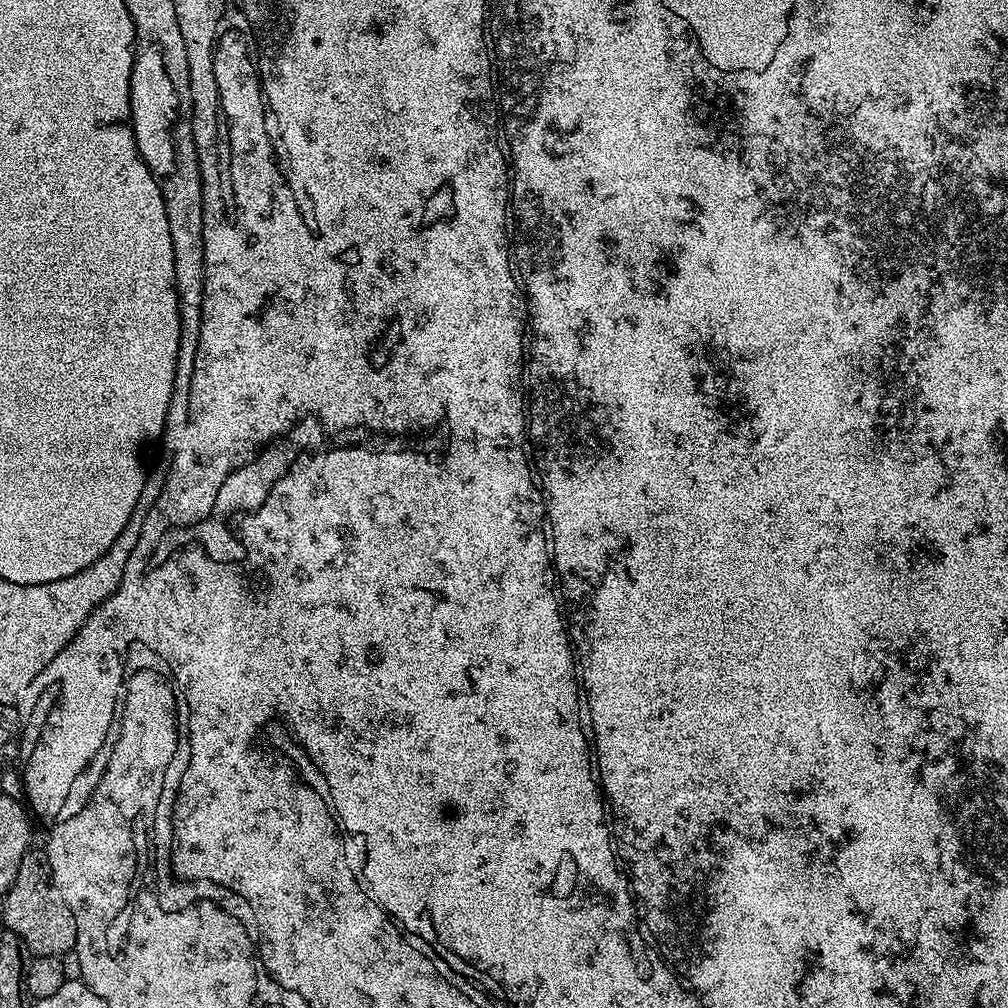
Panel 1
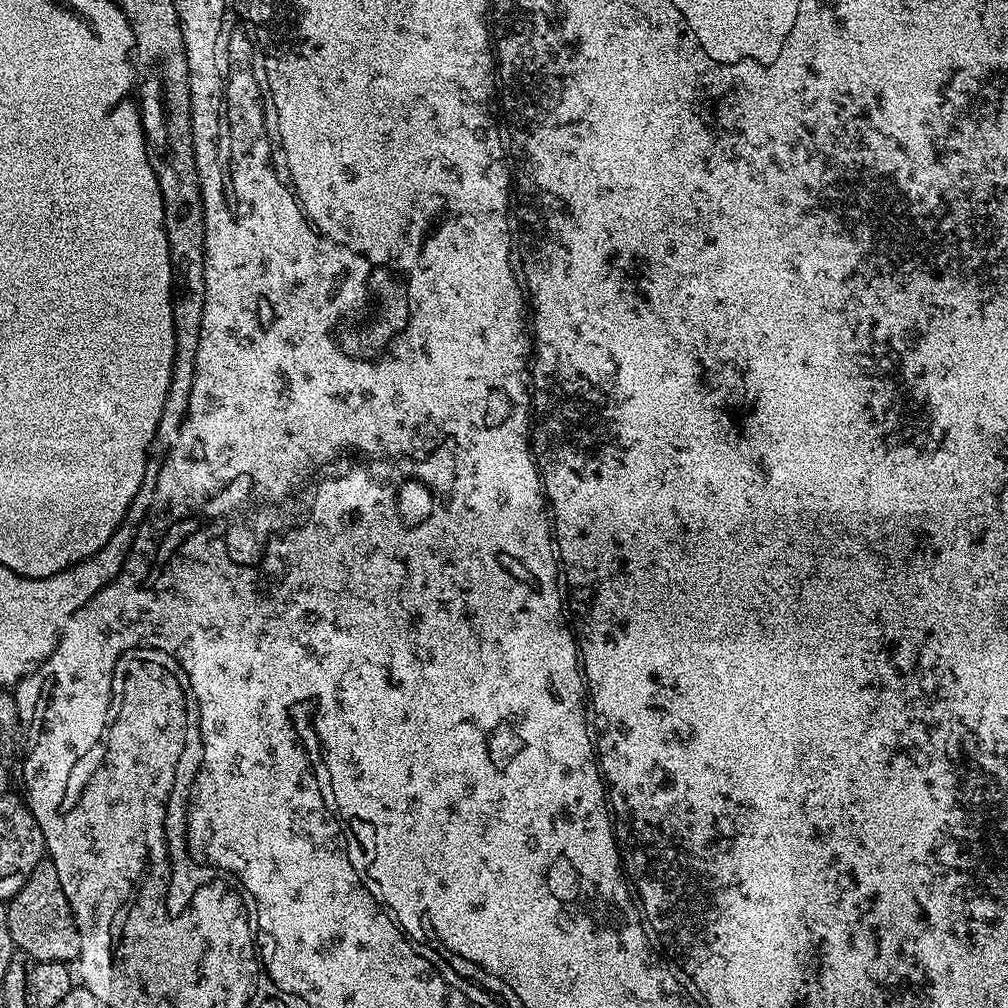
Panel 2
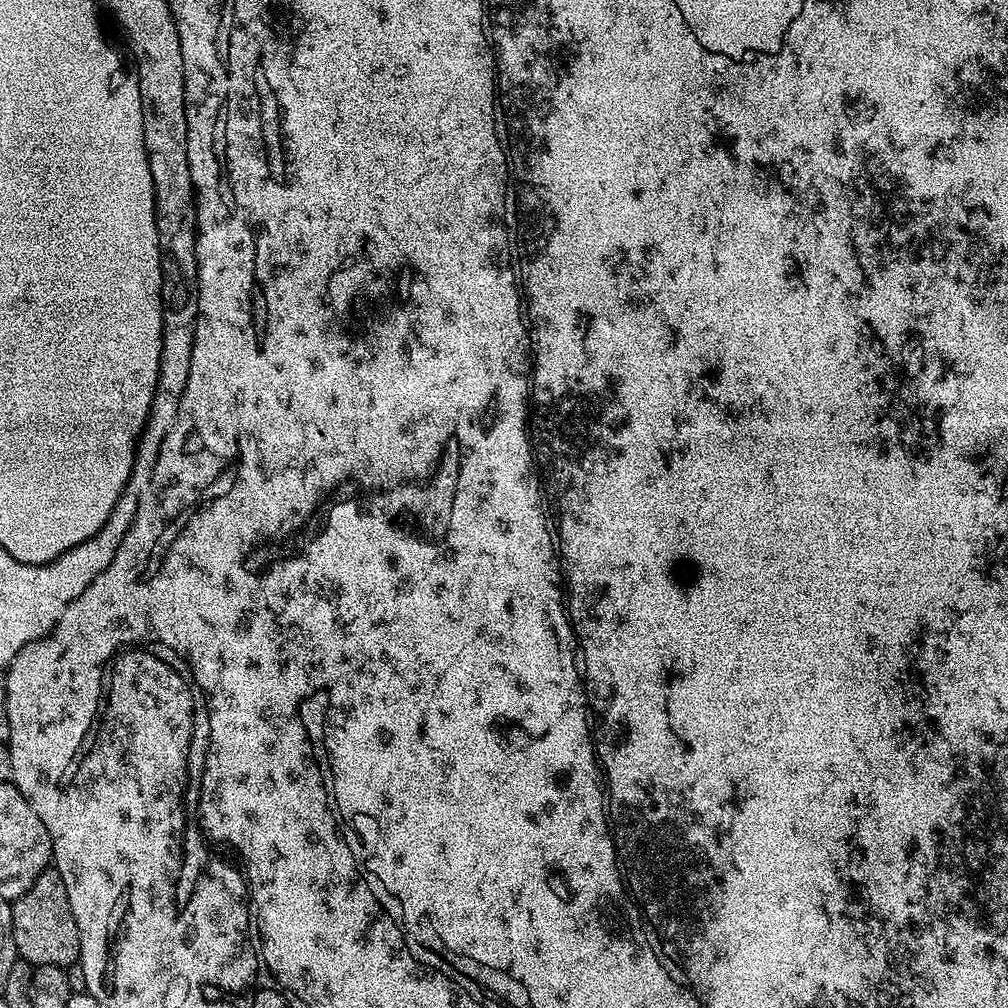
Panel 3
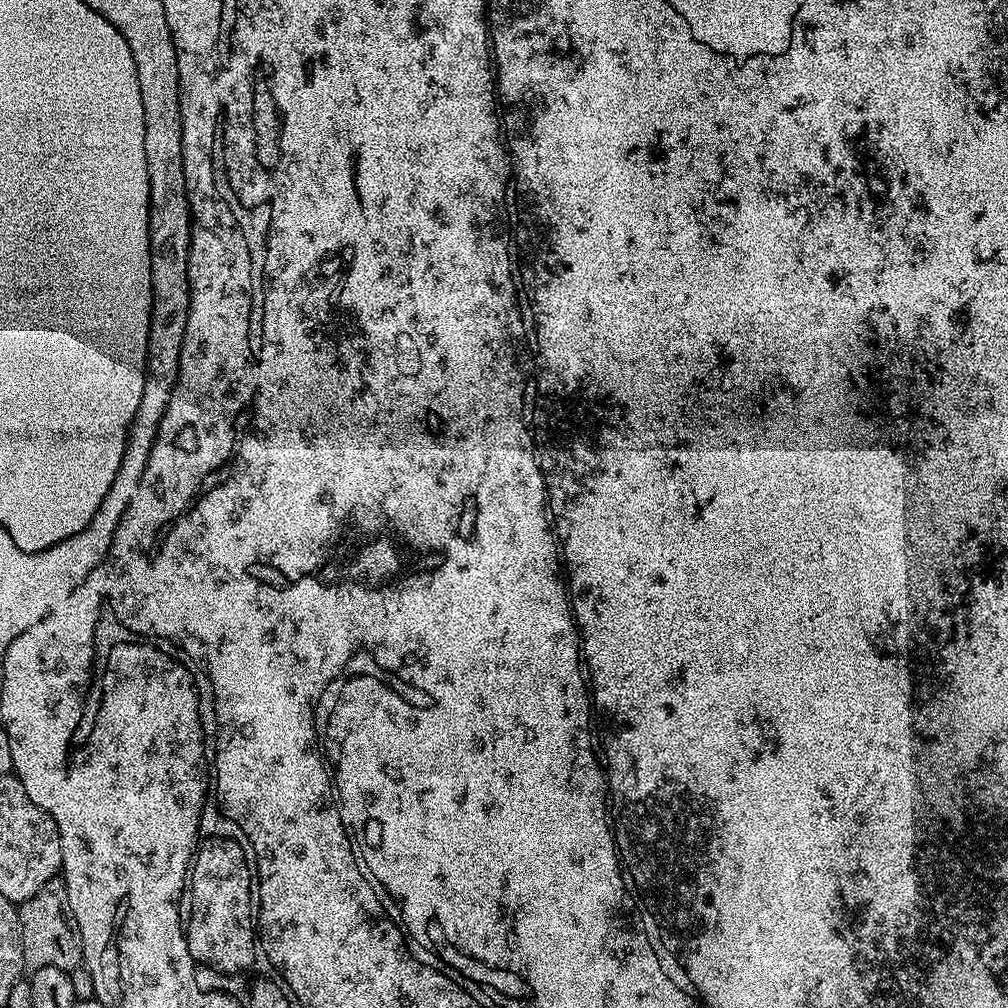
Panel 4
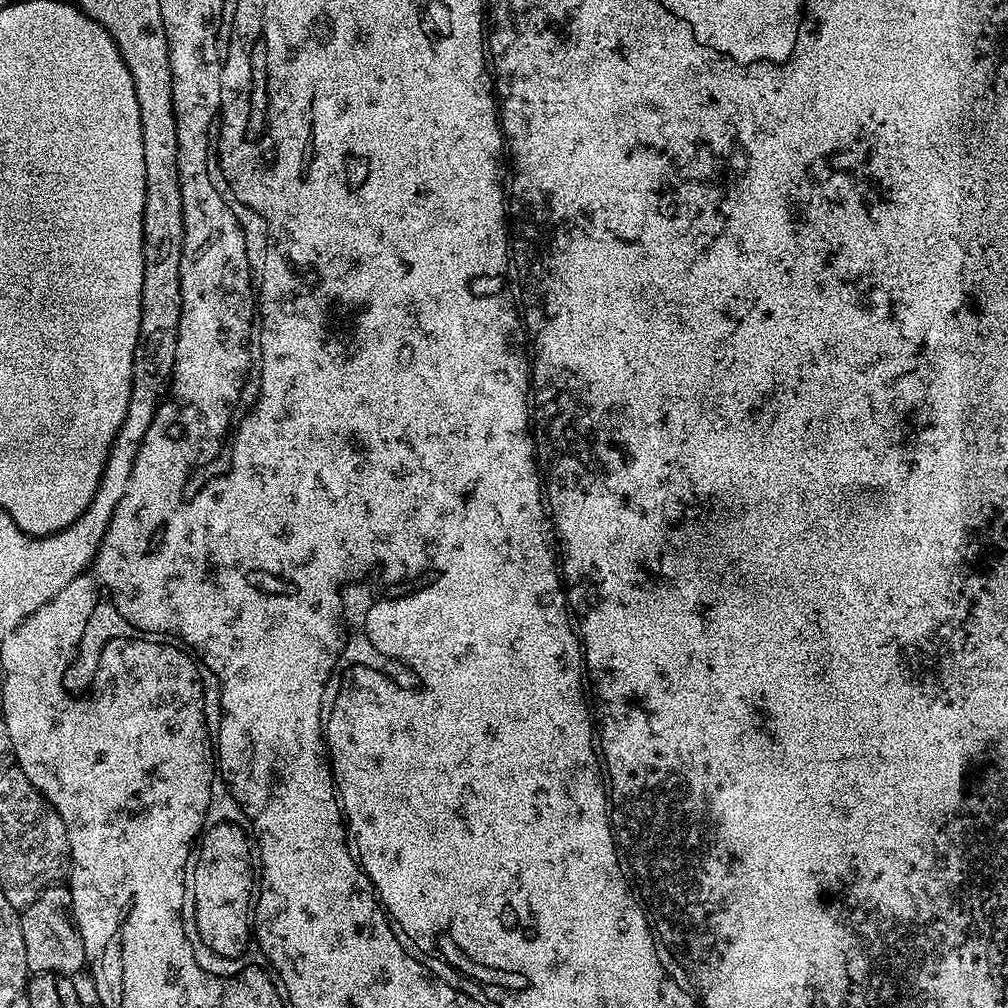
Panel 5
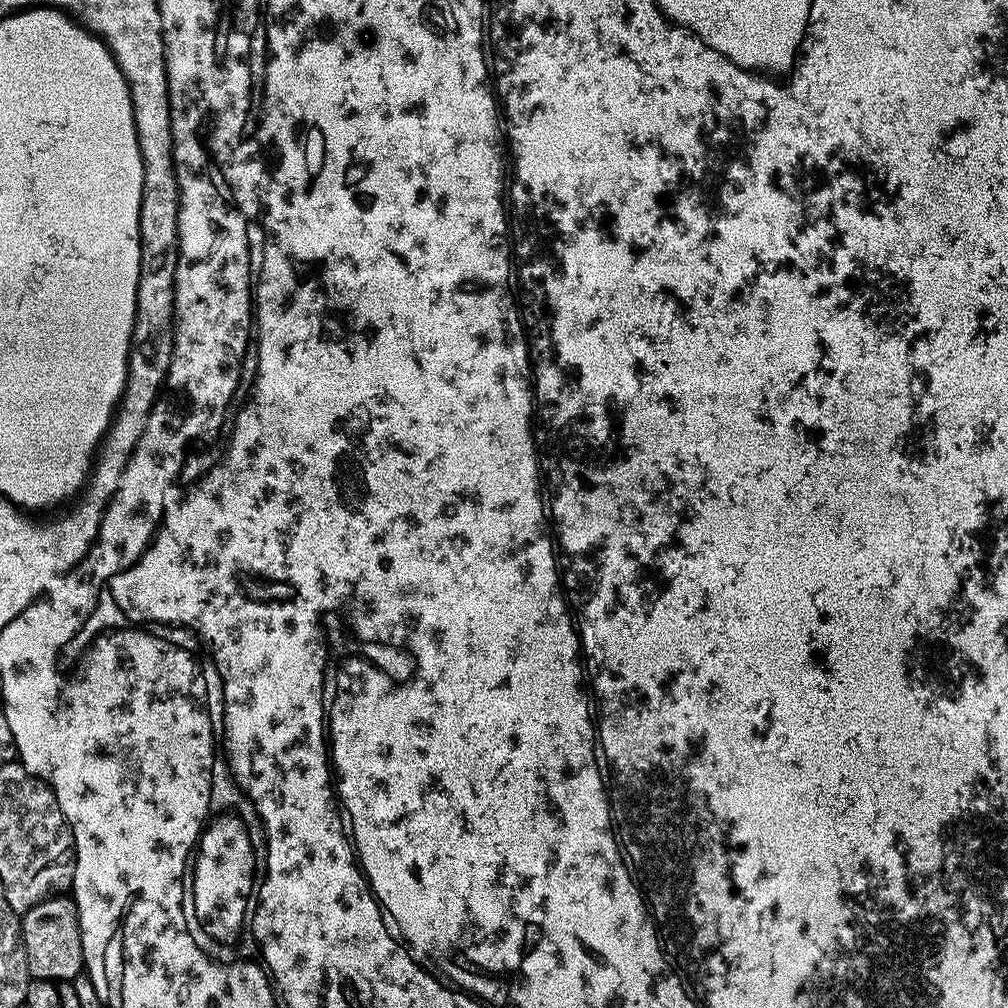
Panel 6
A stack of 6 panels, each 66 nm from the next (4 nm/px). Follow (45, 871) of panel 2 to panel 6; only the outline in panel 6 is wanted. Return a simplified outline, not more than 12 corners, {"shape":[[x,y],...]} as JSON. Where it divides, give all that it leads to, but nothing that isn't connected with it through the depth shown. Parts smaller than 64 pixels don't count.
{"shape":[[71,895],[23,913],[32,980],[71,982],[85,971]]}

